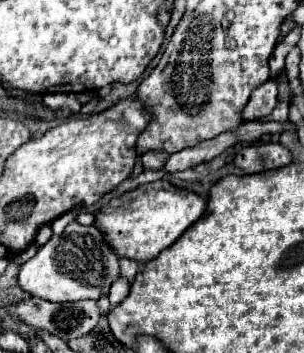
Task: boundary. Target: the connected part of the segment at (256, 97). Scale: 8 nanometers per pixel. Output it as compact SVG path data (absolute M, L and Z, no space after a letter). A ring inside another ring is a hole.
M268 80L258 90L252 92L246 108L244 108L244 120L260 120L272 112L272 108L278 102L278 82Z

